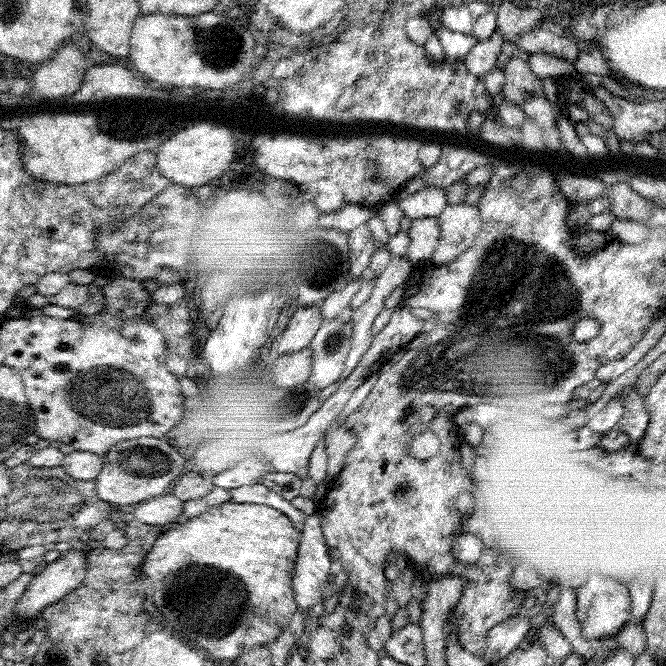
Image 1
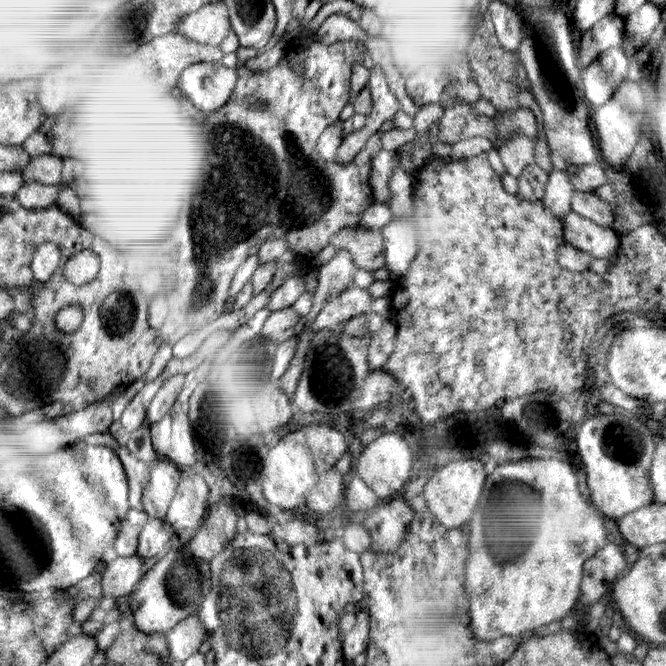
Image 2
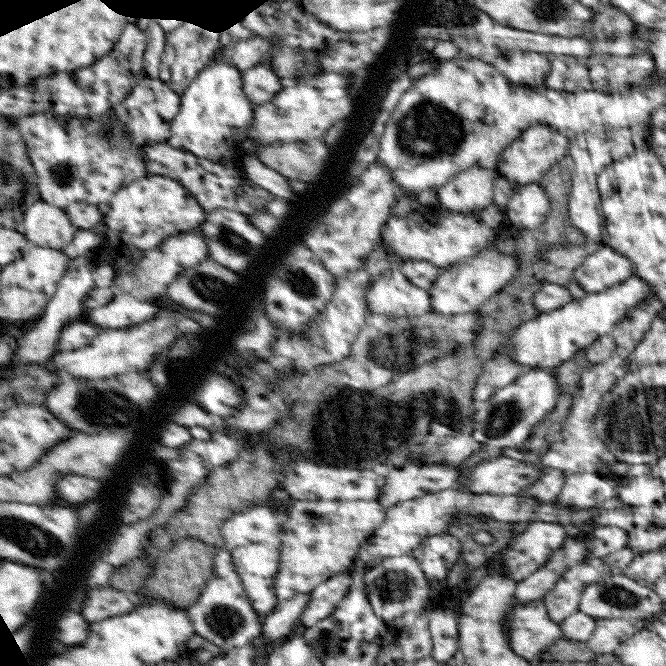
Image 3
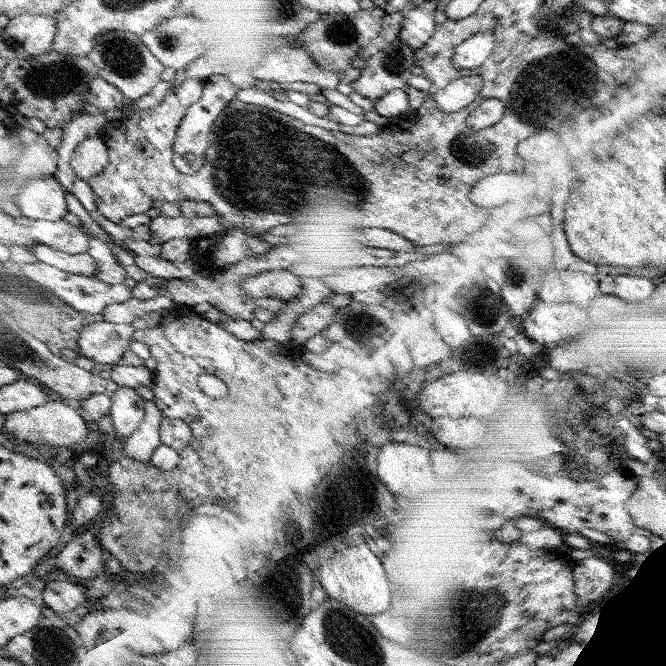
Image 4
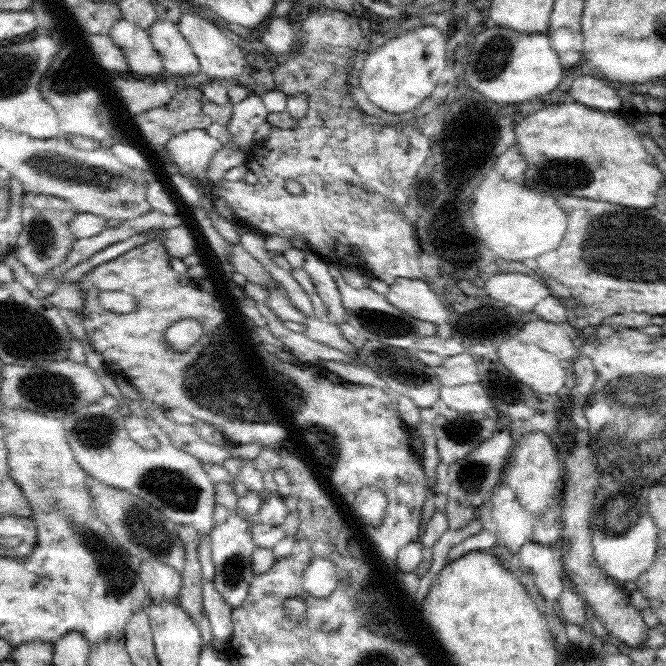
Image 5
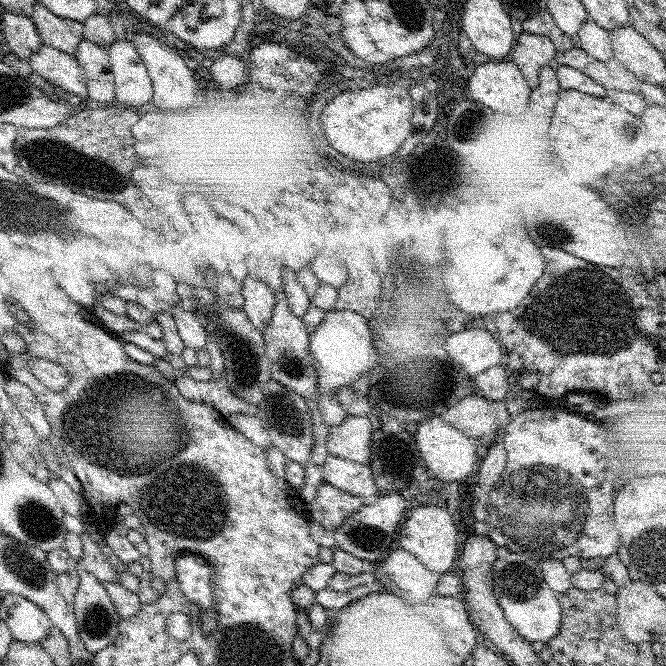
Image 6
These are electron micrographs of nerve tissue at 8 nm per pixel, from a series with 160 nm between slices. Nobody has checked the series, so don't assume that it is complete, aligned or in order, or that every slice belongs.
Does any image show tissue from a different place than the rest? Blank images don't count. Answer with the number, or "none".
3

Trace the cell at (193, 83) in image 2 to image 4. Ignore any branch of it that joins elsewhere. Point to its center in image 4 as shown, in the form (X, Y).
(190, 139)

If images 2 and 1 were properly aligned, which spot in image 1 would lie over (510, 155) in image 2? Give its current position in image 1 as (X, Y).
(514, 108)

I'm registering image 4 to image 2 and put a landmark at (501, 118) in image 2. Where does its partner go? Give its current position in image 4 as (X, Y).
(91, 339)

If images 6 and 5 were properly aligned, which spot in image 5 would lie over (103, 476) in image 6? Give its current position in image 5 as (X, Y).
(243, 425)

